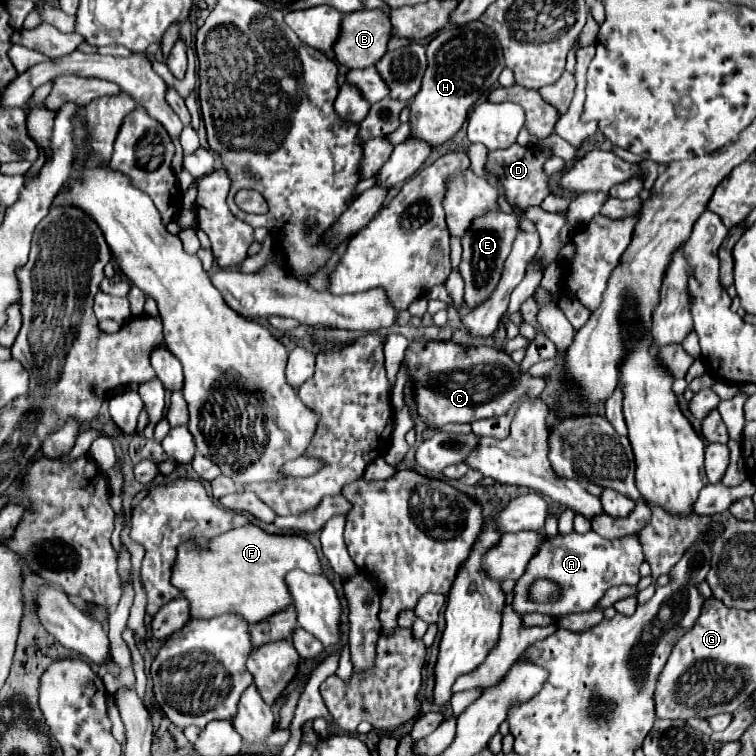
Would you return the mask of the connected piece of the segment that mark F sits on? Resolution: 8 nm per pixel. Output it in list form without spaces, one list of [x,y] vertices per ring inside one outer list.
[[[242,525],[216,535],[206,545],[198,545],[196,541],[180,545],[172,569],[172,585],[188,599],[190,613],[196,619],[236,613],[248,623],[258,623],[292,603],[284,583],[288,569],[322,573],[316,551],[304,537],[270,535],[256,525]]]

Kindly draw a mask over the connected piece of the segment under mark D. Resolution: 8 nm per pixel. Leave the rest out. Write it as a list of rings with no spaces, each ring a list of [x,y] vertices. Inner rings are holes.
[[[514,143],[508,149],[488,151],[486,169],[502,185],[504,195],[506,195],[506,201],[512,207],[518,207],[518,209],[524,209],[526,211],[532,205],[540,205],[552,193],[552,189],[548,185],[548,175],[544,173],[544,163],[550,157],[552,157],[552,149],[550,147],[542,147],[538,143],[528,143],[528,145]]]

